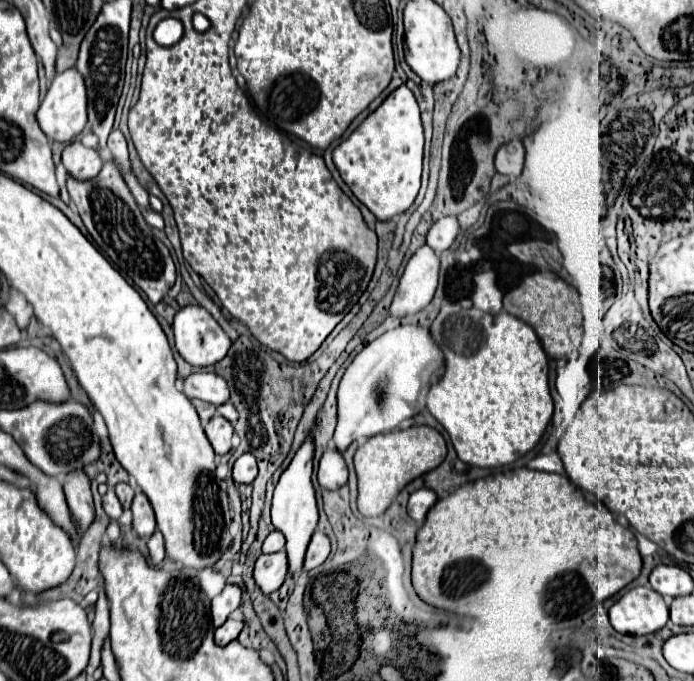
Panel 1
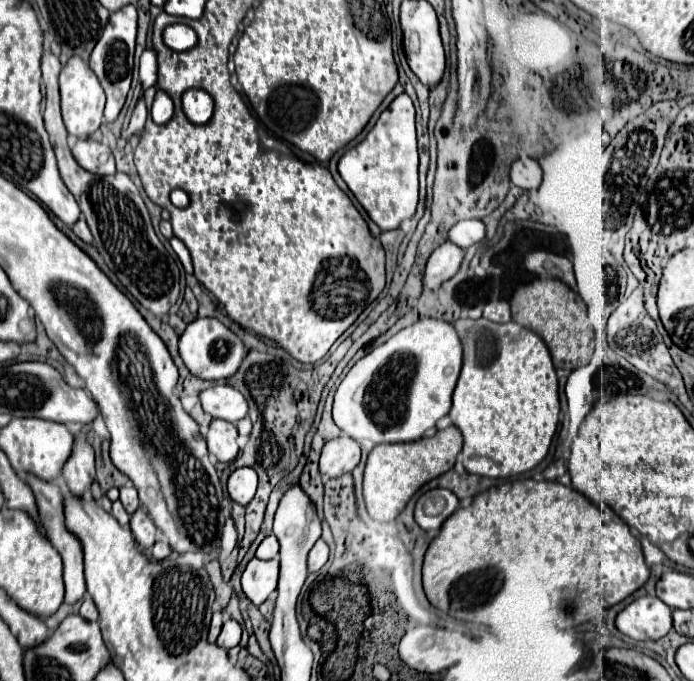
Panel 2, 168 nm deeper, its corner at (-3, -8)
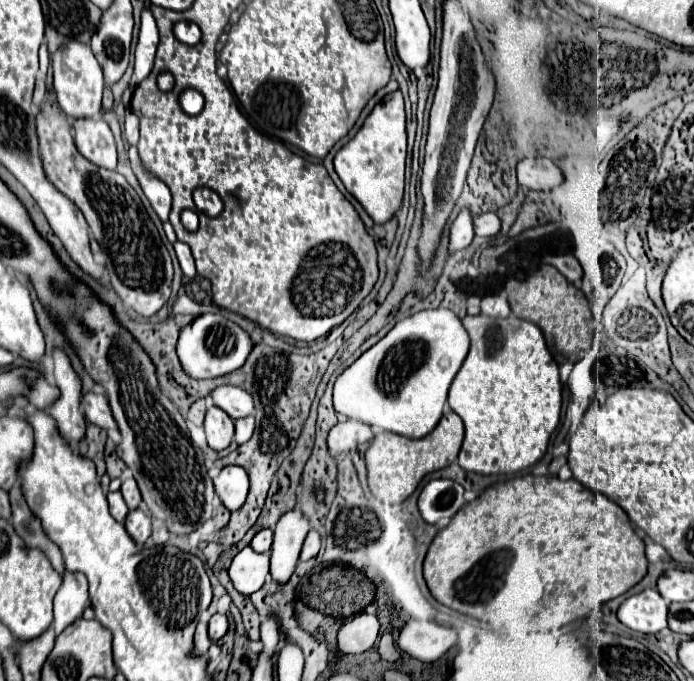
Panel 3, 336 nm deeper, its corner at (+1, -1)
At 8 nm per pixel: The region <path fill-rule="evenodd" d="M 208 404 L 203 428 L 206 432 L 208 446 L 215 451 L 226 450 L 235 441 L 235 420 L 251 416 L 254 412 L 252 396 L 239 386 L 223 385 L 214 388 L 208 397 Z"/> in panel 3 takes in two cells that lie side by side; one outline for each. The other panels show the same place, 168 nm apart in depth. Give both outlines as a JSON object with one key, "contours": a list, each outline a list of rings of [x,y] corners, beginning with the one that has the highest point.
{"contours":[[[[239,386],[215,387],[214,391],[210,392],[208,400],[210,404],[224,410],[234,421],[253,415],[255,408],[252,396]]],[[[208,404],[203,428],[212,450],[226,450],[235,441],[235,421],[217,406]]]]}

